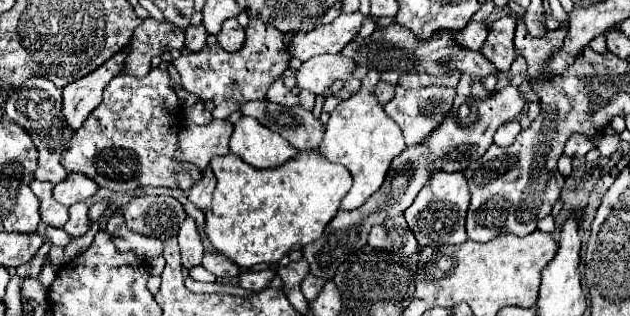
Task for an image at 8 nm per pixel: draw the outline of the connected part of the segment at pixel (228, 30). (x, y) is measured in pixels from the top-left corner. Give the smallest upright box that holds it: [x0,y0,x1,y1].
[218,19,244,51]

